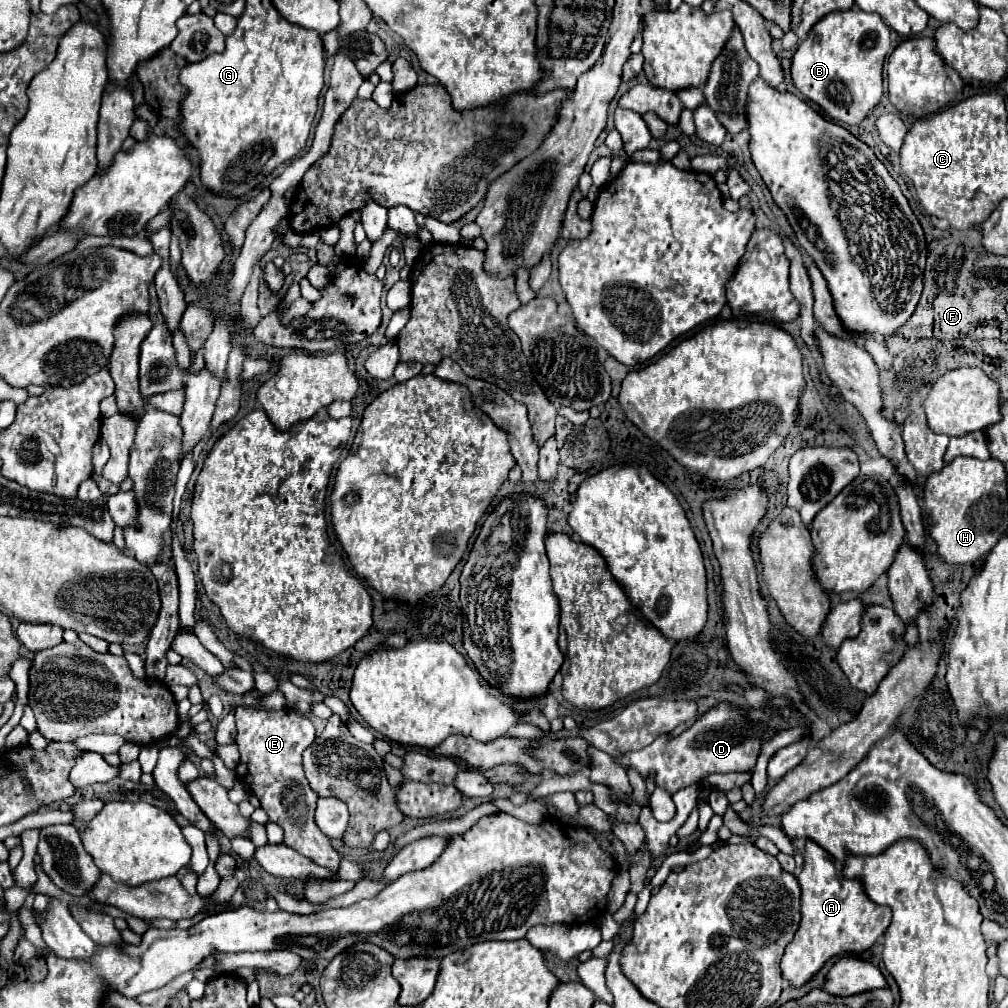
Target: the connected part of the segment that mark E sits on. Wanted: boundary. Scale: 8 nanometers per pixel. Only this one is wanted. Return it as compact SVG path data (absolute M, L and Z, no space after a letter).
M237 707L235 723L239 731L237 747L241 753L241 761L235 769L239 781L243 781L255 797L259 797L261 807L265 809L269 819L279 827L283 827L285 845L309 857L317 865L327 867L331 871L331 877L327 879L337 879L341 855L331 847L331 839L323 835L315 825L313 815L319 797L309 787L301 767L301 753L315 739L313 723L303 713L291 709L257 711L251 707Z

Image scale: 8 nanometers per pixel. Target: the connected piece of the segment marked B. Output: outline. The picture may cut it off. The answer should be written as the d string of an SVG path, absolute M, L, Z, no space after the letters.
M857 7L849 11L833 11L825 15L809 32L807 39L799 43L793 63L791 63L791 79L793 85L813 103L817 103L825 115L835 123L845 125L859 125L869 111L881 101L883 95L883 61L891 49L891 33L885 29L881 17L877 13L865 13Z

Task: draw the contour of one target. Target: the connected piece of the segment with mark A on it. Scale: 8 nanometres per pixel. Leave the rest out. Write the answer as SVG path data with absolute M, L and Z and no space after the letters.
M805 841L803 855L803 871L797 875L801 885L801 923L781 959L781 973L791 987L805 985L839 953L861 953L873 947L891 923L891 909L873 903L859 881L845 879L841 861L823 855L821 847L813 841Z

